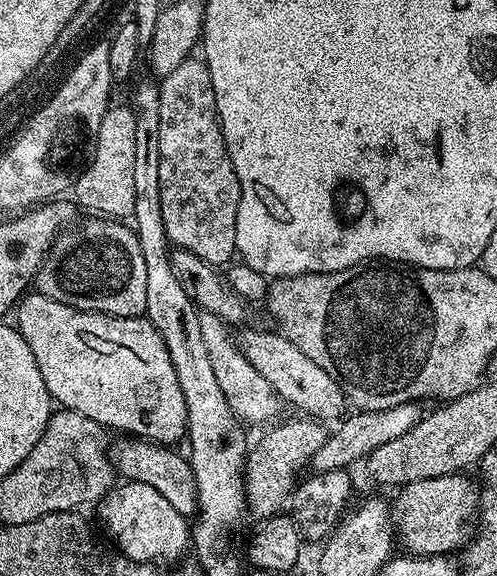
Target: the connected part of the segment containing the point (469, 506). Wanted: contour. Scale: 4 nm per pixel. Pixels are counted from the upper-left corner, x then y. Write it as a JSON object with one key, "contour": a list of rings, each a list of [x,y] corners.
{"contour":[[[466,473],[433,476],[433,480],[417,480],[398,487],[396,494],[399,495],[391,506],[393,534],[408,555],[416,558],[450,555],[467,545],[481,505],[480,487],[476,483],[474,486],[467,477]]]}

